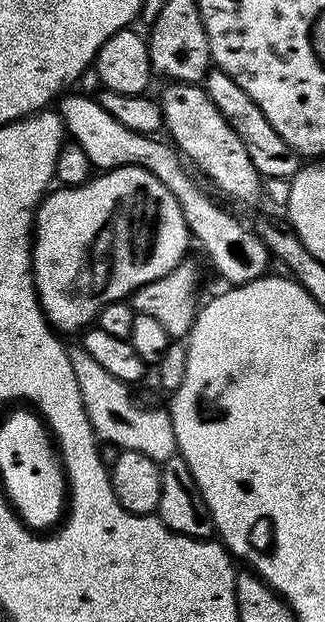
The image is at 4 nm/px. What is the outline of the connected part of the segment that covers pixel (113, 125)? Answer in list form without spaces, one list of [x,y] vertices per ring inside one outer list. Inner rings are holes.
[[[65,94],[59,100],[58,114],[64,120],[64,130],[70,136],[71,142],[77,143],[82,153],[86,153],[93,168],[105,172],[116,167],[140,166],[158,177],[181,206],[189,236],[194,240],[195,246],[197,243],[204,250],[205,257],[212,262],[211,270],[215,274],[228,279],[234,285],[263,279],[269,274],[270,252],[267,245],[251,226],[243,227],[230,212],[223,211],[200,189],[192,180],[193,172],[185,165],[180,152],[171,142],[163,138],[160,140],[160,137],[153,137],[151,134],[131,131],[117,118],[112,117],[91,94],[71,94]]]

